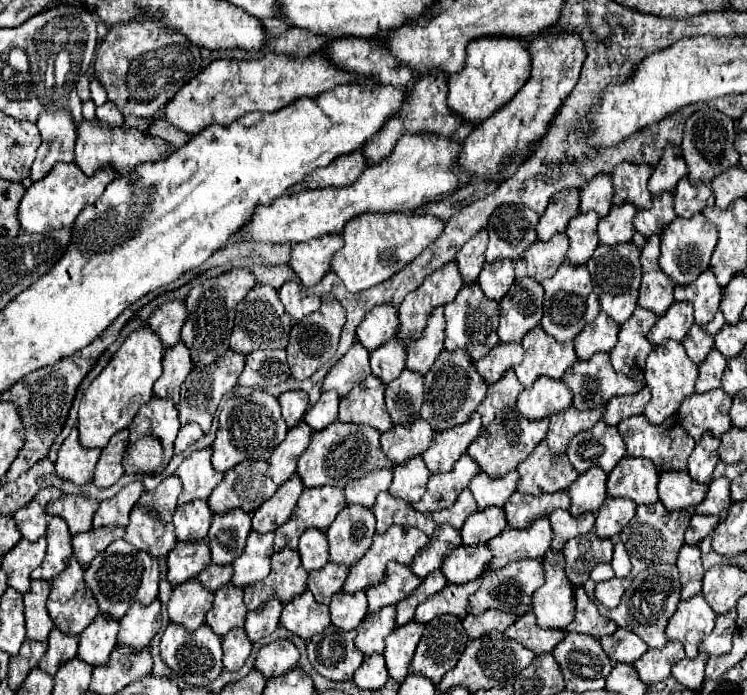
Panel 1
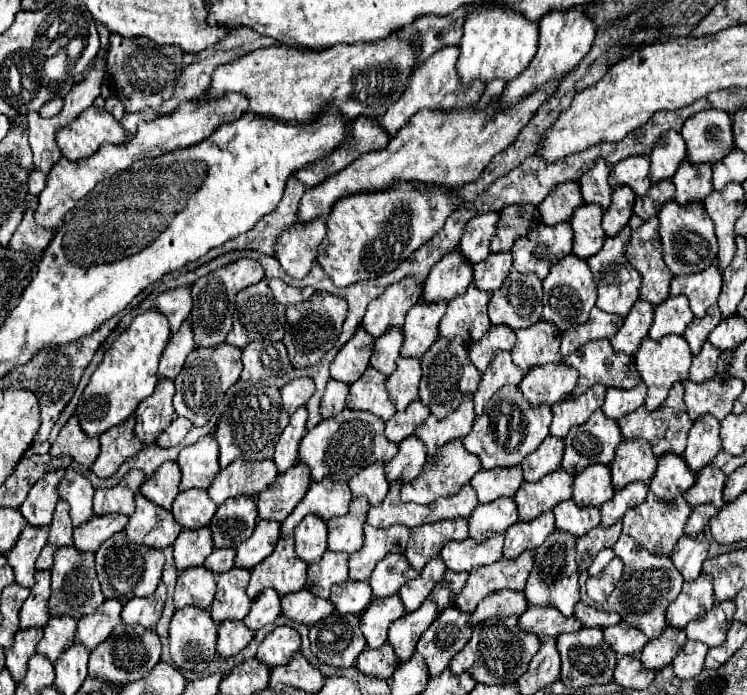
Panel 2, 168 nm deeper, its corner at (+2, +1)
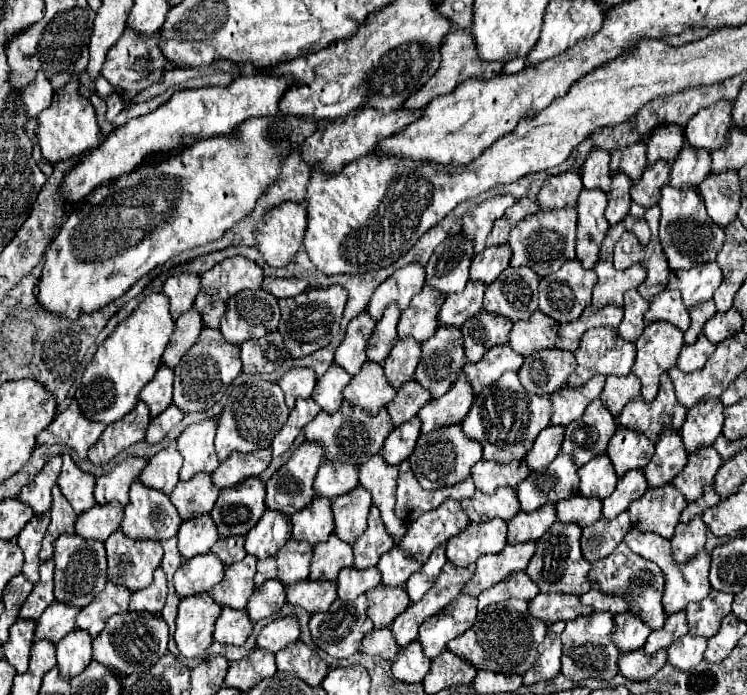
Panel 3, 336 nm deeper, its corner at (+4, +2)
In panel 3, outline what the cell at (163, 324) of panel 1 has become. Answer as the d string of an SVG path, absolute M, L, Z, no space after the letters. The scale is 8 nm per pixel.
M175 274L167 278L167 282L163 284L163 292L171 302L173 320L177 320L183 312L193 308L199 288L201 284L197 274Z

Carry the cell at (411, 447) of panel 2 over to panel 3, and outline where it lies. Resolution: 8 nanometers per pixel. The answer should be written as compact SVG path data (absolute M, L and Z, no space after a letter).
M411 418L409 422L397 426L389 434L381 450L381 456L385 458L385 462L389 462L391 466L399 466L401 462L409 460L409 456L413 454L415 442L419 438L419 428L421 428L421 422L417 418Z

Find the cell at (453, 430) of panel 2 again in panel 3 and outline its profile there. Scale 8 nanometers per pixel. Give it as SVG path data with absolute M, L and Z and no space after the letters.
M461 372L457 376L457 382L451 386L451 390L445 396L429 400L427 406L419 410L417 418L421 420L421 434L429 434L443 426L461 424L469 414L471 404L473 404L473 390L465 374Z

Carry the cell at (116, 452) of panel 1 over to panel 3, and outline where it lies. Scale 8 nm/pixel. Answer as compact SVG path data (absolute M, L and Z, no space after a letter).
M143 402L135 406L125 418L115 424L109 424L101 434L99 442L89 448L89 460L93 466L105 466L121 450L145 440L145 430L149 426L149 410Z

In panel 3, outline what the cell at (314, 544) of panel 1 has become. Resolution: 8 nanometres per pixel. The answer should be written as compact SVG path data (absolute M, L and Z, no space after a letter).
M313 498L313 502L305 506L305 510L299 510L291 516L291 522L295 540L309 542L311 546L327 542L333 532L331 502L327 498Z

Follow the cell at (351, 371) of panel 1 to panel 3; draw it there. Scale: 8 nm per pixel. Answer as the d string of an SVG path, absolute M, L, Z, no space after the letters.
M367 312L353 318L347 326L347 334L343 342L335 350L335 364L341 366L351 376L355 376L367 360L365 348L373 330L375 330L375 320Z

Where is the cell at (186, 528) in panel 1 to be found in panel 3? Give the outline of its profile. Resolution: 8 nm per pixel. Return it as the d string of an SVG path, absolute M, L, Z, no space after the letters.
M197 474L189 482L179 482L171 492L171 502L183 520L209 514L215 506L219 492L213 490L209 474Z

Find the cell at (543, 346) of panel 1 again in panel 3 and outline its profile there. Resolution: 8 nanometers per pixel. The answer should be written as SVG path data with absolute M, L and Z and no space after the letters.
M535 310L535 314L529 320L513 324L509 346L521 356L529 356L545 348L555 348L557 326L559 324L553 322L553 318Z

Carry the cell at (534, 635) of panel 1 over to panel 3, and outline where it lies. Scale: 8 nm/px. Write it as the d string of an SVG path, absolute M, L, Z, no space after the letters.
M537 594L529 602L529 614L533 614L533 618L541 618L547 624L559 622L559 620L567 622L577 616L587 616L591 612L593 610L589 606L583 606L579 598L571 594Z

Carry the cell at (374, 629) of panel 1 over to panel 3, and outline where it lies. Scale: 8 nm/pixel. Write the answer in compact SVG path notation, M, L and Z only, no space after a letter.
M375 586L367 594L367 616L375 624L375 628L389 628L393 620L411 604L407 592L403 588Z

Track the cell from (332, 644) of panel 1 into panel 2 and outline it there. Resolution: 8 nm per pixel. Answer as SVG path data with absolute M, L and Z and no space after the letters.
M331 613L311 625L309 641L317 659L335 667L355 665L357 655L367 647L367 641L359 629L359 613Z

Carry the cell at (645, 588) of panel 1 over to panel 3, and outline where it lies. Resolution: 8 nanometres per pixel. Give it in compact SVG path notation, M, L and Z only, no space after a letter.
M621 542L609 556L605 556L597 562L591 562L589 582L591 582L593 590L625 598L625 602L629 602L629 612L633 616L641 618L647 626L651 626L651 630L657 630L665 624L667 614L663 612L663 606L661 606L661 596L663 596L663 588L665 588L663 570L657 564L633 554L633 550L629 550L629 546L625 546L625 542Z

